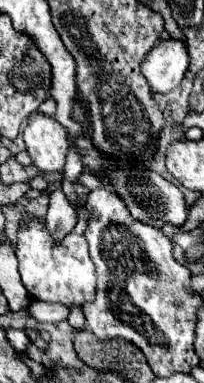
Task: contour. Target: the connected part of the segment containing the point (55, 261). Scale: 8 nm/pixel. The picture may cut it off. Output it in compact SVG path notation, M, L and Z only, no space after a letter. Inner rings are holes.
M24 215L16 231L16 257L20 261L20 277L32 299L62 303L66 307L84 307L96 297L96 265L88 255L84 235L68 233L62 241L54 241L46 223L34 215Z

